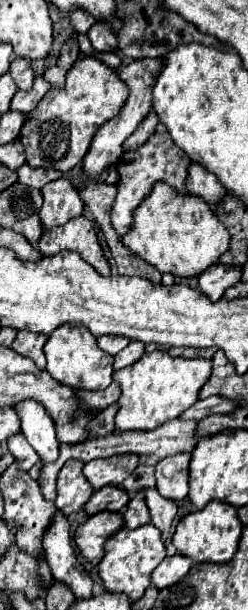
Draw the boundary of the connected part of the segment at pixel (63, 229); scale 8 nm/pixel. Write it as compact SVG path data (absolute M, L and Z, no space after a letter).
M80 215L70 223L46 231L38 241L42 255L56 255L60 251L78 251L86 263L90 263L100 275L110 275L110 265L104 261L104 253L98 245L94 223Z

